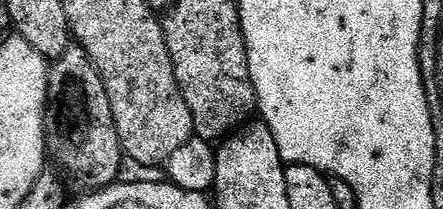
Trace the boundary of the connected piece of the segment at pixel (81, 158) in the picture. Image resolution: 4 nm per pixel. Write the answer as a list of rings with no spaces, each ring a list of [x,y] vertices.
[[[79,44],[68,45],[66,52],[62,52],[62,56],[54,59],[48,67],[44,140],[47,153],[56,157],[61,166],[59,169],[73,191],[104,190],[117,181],[125,153],[114,124],[114,112],[110,112],[110,96],[106,96],[106,84],[98,68]]]

